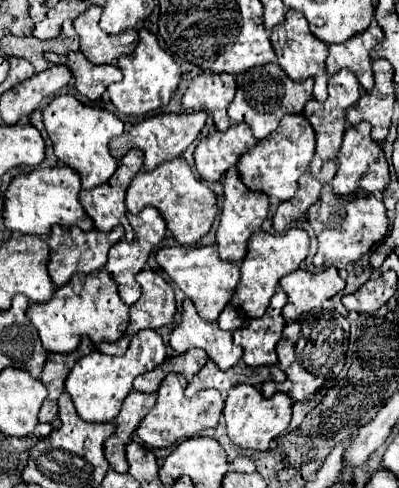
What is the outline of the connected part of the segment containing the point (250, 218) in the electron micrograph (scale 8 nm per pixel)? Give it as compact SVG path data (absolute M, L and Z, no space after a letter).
M232 166L224 178L224 206L222 206L222 216L220 216L220 226L216 232L216 248L222 260L228 262L242 262L246 256L246 242L248 238L260 230L262 222L268 216L268 196L262 194L260 190L250 190L242 184L238 170Z

